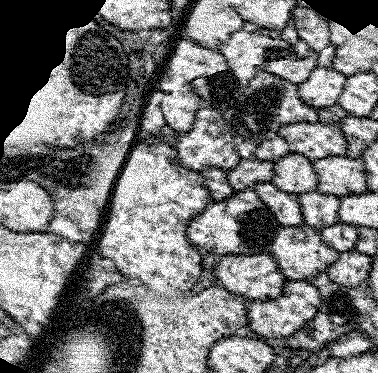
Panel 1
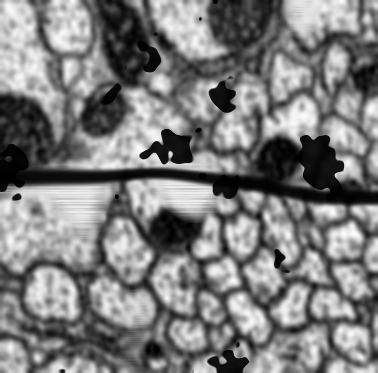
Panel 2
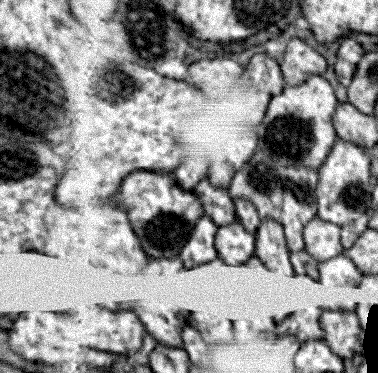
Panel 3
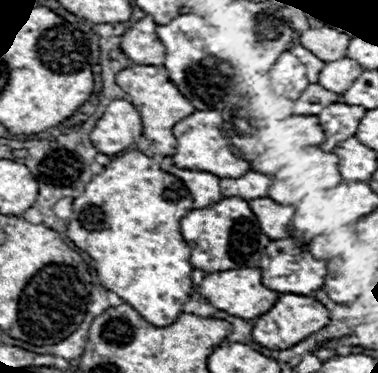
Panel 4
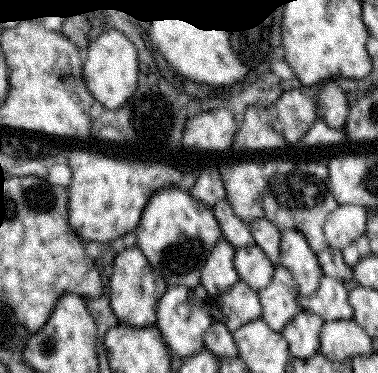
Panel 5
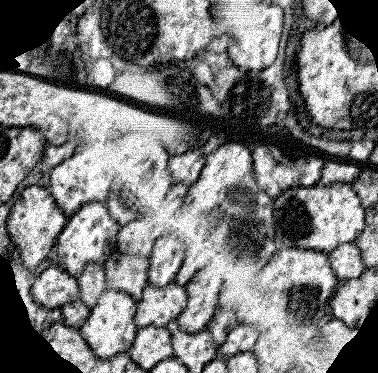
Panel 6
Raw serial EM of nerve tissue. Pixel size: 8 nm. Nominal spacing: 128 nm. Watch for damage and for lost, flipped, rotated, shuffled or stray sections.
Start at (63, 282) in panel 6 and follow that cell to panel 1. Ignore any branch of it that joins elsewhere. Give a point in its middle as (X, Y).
(353, 266)

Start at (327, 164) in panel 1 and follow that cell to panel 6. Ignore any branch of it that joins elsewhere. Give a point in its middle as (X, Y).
(157, 308)

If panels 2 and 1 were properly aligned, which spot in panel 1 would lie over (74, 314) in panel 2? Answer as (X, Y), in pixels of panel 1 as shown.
(269, 359)

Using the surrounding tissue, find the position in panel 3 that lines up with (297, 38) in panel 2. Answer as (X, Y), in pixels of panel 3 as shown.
(319, 30)

